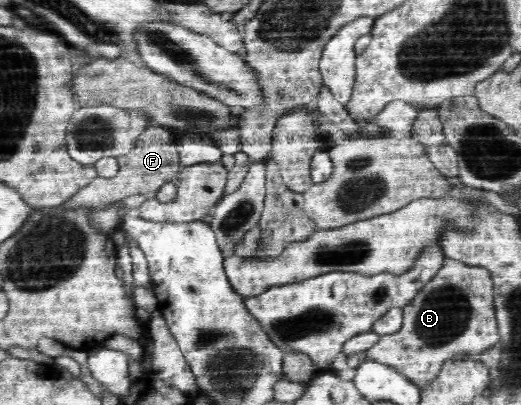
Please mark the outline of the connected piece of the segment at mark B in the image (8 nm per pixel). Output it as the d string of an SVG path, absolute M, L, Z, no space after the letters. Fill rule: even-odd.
M445 257L443 260L443 265L440 267L440 270L434 275L434 278L430 282L425 283L421 287L420 292L408 303L406 306L403 306L403 323L400 327L400 330L397 330L395 333L384 335L379 338L379 341L365 351L366 358L368 360L374 360L375 362L390 364L391 367L398 368L402 371L412 382L418 383L423 389L428 388L429 384L436 378L436 375L440 372L442 366L450 358L454 358L456 354L480 354L486 348L493 347L500 340L497 320L496 320L496 311L495 311L495 302L494 302L494 291L492 284L491 271L484 268L483 266L470 266L468 263L462 262L459 259L453 259Z

